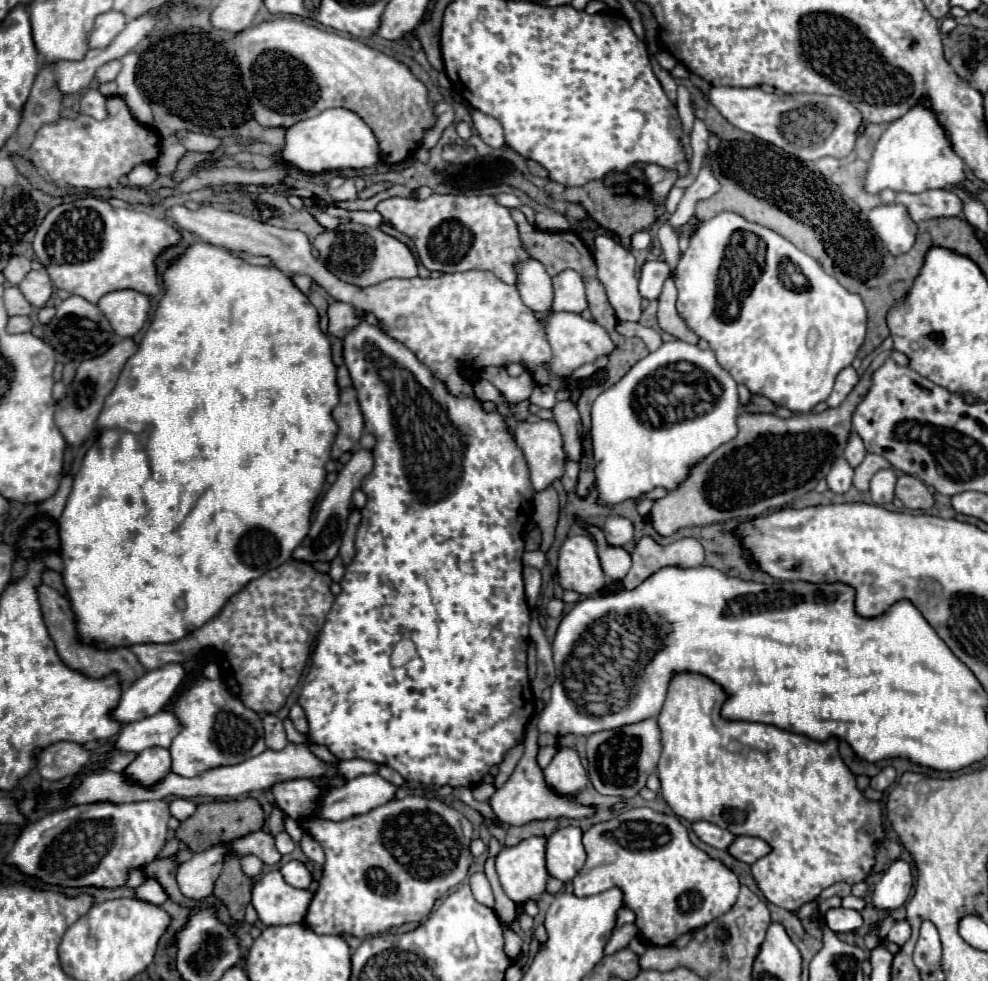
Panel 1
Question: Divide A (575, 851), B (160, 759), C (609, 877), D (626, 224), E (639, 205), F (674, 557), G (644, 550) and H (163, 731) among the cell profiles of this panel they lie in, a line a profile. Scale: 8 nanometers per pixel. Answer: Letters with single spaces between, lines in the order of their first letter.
A
B
C
D E
F G
H

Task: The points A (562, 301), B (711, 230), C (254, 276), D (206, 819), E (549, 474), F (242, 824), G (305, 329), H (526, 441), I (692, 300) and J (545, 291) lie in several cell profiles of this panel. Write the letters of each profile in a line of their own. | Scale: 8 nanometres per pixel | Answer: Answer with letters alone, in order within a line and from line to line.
A
B I
C G
D F
E H
J

